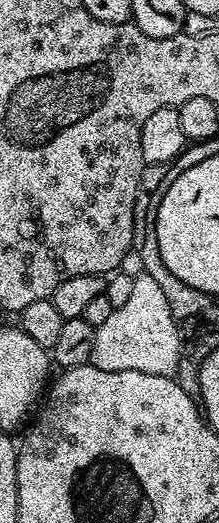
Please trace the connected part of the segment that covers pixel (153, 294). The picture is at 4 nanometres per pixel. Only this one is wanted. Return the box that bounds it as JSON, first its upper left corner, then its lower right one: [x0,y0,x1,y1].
[91,273,181,376]

